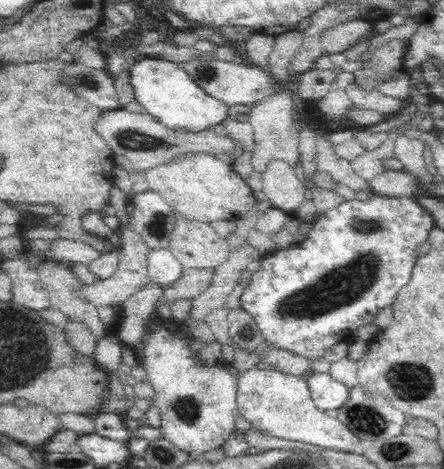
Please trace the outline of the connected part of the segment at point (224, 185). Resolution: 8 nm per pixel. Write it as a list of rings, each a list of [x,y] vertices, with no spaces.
[[[208,152],[180,155],[145,171],[150,191],[159,192],[179,215],[214,220],[237,220],[256,204],[250,186],[234,170],[231,163]]]

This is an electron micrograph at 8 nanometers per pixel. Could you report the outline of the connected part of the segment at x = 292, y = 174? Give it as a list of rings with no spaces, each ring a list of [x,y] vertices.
[[[282,159],[269,162],[263,174],[263,192],[274,207],[286,212],[296,211],[308,196],[298,171]]]

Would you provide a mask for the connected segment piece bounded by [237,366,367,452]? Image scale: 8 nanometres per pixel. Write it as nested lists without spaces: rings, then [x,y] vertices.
[[[310,366],[306,372],[297,375],[266,368],[250,368],[241,372],[237,398],[241,414],[260,430],[280,439],[318,444],[342,452],[363,452],[367,444],[356,430],[352,430],[337,416],[332,418],[317,407],[309,385],[313,374],[314,370]]]

